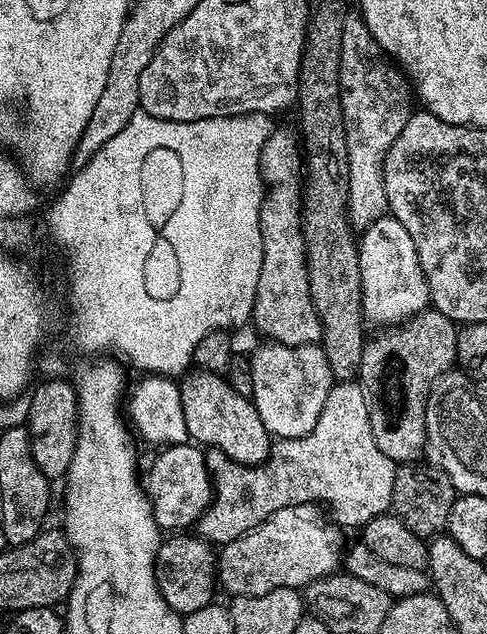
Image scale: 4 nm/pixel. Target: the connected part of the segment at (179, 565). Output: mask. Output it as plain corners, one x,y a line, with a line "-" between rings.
171,534
159,545
155,559
155,577
159,592
174,612
186,614
208,607
217,592
217,552
198,535

